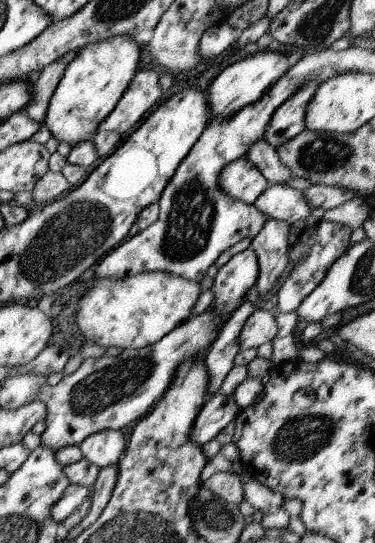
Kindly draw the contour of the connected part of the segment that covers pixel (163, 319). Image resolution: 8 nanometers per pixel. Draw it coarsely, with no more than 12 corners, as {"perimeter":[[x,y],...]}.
{"perimeter":[[167,272],[97,278],[75,321],[86,344],[139,350],[200,293]]}

